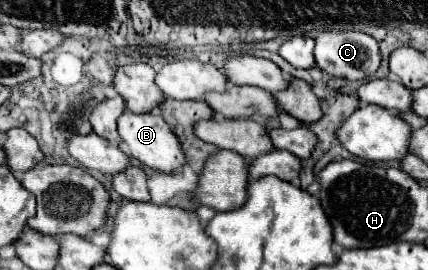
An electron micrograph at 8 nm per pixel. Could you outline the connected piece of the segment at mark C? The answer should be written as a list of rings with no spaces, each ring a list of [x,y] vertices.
[[[322,32],[316,36],[316,48],[314,48],[316,66],[332,76],[346,78],[346,80],[364,80],[372,76],[372,64],[374,72],[380,66],[380,50],[378,42],[362,32]]]

